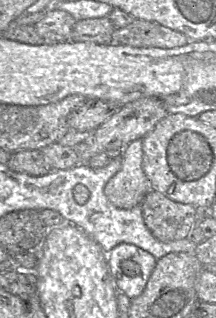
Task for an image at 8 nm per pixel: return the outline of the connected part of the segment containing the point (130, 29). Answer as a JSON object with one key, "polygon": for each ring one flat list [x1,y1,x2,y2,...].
{"polygon":[[135,19,125,28,115,28,110,45,176,48,188,42,189,39,179,31,156,22]]}

